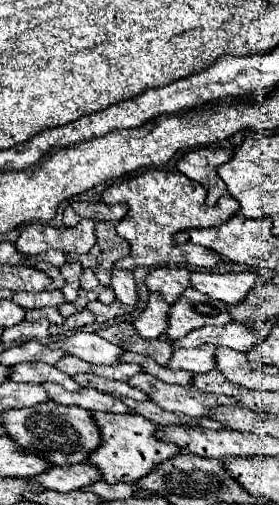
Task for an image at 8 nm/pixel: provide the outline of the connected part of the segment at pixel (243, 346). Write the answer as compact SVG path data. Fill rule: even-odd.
M230 322L224 326L204 326L192 330L188 336L170 342L172 348L196 348L202 344L214 344L214 346L226 346L238 352L248 352L256 344L258 336L252 328Z

